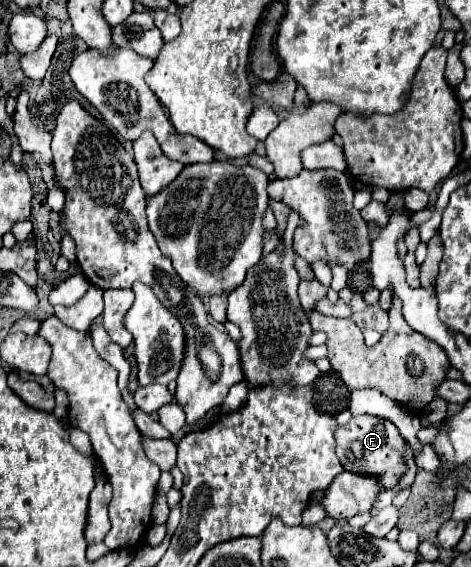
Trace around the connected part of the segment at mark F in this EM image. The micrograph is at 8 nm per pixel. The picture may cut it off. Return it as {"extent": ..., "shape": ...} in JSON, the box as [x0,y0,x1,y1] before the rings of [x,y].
{"extent":[334,415,408,491],"shape":[[[374,415],[352,417],[346,425],[336,427],[334,437],[336,437],[336,453],[338,453],[342,467],[350,473],[380,477],[382,491],[392,489],[408,469],[406,461],[402,457],[406,439],[400,435],[398,427],[394,423],[390,423],[388,419],[374,417]]]}

